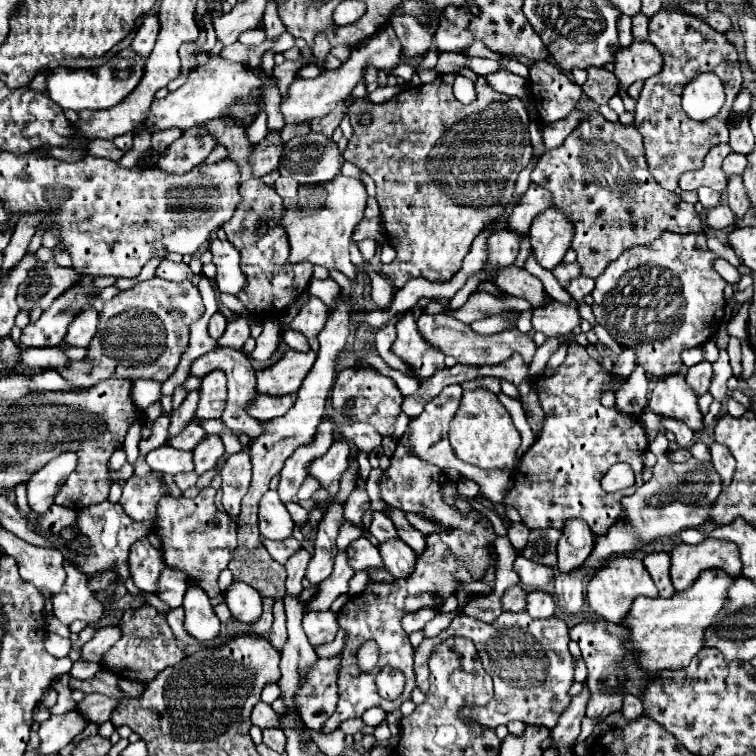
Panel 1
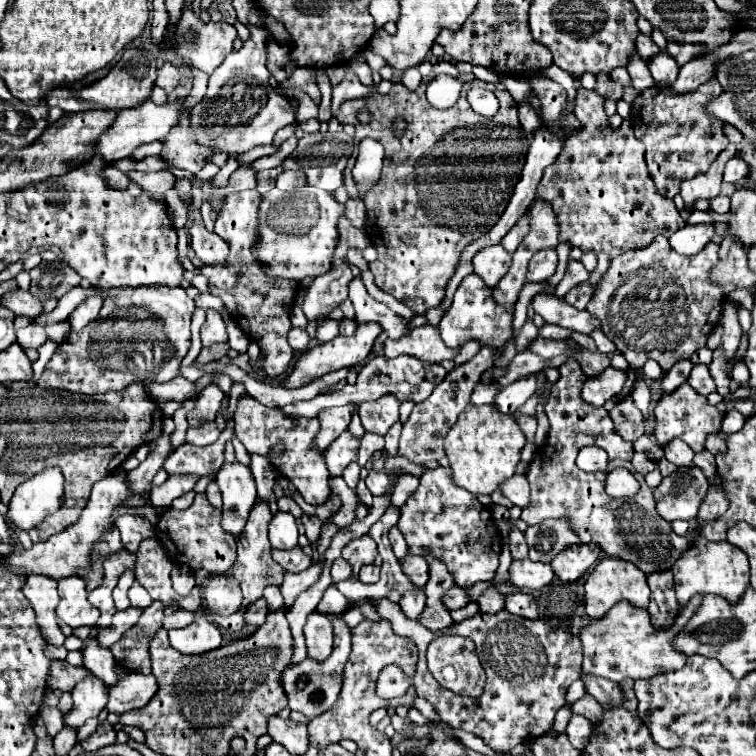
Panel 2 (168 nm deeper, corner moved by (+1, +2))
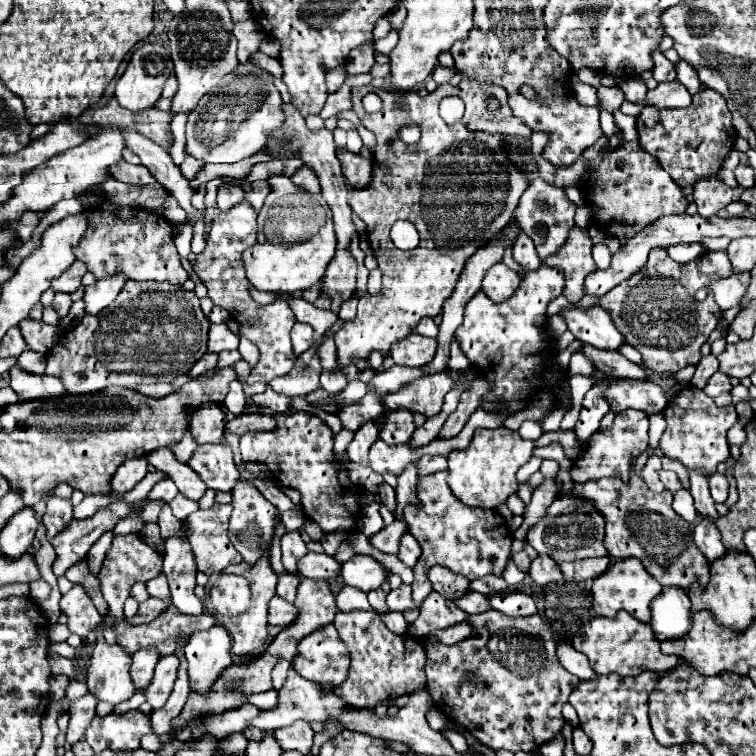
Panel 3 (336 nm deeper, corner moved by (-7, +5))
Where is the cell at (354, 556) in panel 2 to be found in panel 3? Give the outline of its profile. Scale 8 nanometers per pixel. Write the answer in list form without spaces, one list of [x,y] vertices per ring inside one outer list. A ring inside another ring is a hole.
[[[395,521],[391,525],[387,525],[385,529],[381,529],[379,533],[369,537],[369,543],[381,551],[381,553],[397,553],[399,549],[399,539],[401,535],[407,531],[407,523],[403,521]]]

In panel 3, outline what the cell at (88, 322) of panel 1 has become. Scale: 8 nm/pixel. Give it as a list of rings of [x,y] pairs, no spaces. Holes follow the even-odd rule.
[[[113,275],[113,277],[105,277],[95,281],[95,285],[85,287],[85,311],[87,313],[99,313],[103,311],[107,305],[111,305],[115,301],[115,297],[119,295],[119,291],[123,289],[123,283],[127,281],[125,275]]]

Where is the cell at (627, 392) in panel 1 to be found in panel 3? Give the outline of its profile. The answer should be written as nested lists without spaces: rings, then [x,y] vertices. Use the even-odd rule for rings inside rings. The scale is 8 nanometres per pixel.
[[[627,409],[623,413],[617,413],[613,425],[605,431],[599,431],[597,437],[589,439],[589,449],[583,453],[583,457],[577,459],[575,467],[571,469],[571,479],[577,483],[585,483],[589,479],[601,479],[601,477],[621,477],[623,481],[629,481],[629,467],[631,457],[639,455],[649,445],[649,421],[647,413],[639,413],[635,409]]]

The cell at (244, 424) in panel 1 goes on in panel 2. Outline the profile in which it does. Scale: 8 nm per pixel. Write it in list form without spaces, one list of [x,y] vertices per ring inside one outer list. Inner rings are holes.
[[[245,394],[239,400],[237,412],[235,412],[235,436],[241,440],[241,444],[247,448],[249,454],[261,454],[267,456],[273,464],[273,468],[293,482],[297,492],[305,498],[307,504],[325,504],[331,488],[327,484],[329,470],[323,460],[323,452],[315,448],[315,434],[319,432],[319,420],[317,418],[289,418],[283,414],[281,408],[267,408],[259,404],[255,398]],[[281,446],[281,454],[273,456],[273,448]]]

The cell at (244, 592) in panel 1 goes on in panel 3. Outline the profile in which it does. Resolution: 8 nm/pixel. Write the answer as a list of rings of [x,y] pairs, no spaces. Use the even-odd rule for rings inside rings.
[[[277,595],[269,601],[269,625],[273,625],[273,627],[285,627],[295,617],[297,617],[297,609],[291,603],[283,601]]]

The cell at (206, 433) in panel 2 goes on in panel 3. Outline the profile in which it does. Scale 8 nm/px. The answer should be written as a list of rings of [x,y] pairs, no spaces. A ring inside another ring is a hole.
[[[253,411],[253,413],[241,413],[235,419],[227,421],[225,425],[225,435],[235,433],[235,435],[243,435],[245,431],[265,431],[265,429],[273,429],[275,421],[271,419],[271,415],[261,413],[261,411]]]

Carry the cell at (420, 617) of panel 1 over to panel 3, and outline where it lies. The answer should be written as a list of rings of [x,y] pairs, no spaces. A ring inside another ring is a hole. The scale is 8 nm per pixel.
[[[447,471],[431,473],[417,483],[417,503],[405,509],[405,523],[409,525],[409,533],[421,545],[421,557],[413,567],[413,601],[417,605],[433,591],[427,579],[427,569],[433,565],[450,568],[454,573],[467,579],[479,579],[485,575],[501,575],[505,569],[513,535],[507,527],[507,521],[495,511],[485,511],[479,507],[463,505],[447,485]]]

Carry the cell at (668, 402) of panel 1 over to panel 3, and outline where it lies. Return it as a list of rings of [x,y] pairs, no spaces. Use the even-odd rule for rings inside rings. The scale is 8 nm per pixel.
[[[697,387],[681,389],[667,407],[667,429],[661,437],[661,451],[671,459],[679,459],[687,469],[699,469],[707,475],[715,473],[715,467],[729,457],[727,429],[737,423],[735,407],[717,407],[711,397]]]

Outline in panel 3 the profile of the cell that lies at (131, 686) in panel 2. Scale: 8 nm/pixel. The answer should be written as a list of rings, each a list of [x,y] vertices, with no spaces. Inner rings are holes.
[[[167,655],[167,657],[161,657],[157,667],[155,667],[155,675],[151,679],[151,685],[147,689],[143,689],[145,697],[147,697],[147,703],[153,707],[153,709],[161,709],[171,691],[173,691],[173,683],[175,683],[175,677],[177,677],[177,657],[175,655]]]

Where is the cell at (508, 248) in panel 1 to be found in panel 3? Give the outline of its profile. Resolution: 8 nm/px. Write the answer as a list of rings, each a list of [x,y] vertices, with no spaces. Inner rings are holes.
[[[495,263],[483,277],[483,291],[491,301],[507,301],[519,287],[521,277],[505,263]]]

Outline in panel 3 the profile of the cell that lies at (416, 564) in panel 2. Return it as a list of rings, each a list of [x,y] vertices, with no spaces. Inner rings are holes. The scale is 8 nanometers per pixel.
[[[441,565],[431,567],[427,571],[427,577],[429,577],[433,589],[449,599],[459,599],[469,589],[469,579],[455,575],[447,567],[441,567]]]

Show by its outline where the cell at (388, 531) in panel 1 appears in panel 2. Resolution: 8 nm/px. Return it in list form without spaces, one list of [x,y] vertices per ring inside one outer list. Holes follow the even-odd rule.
[[[393,528],[393,530],[389,532],[389,540],[391,540],[393,554],[397,556],[397,560],[399,560],[399,562],[403,562],[403,560],[405,560],[405,556],[407,556],[407,542],[405,542],[403,534],[399,532],[399,528]]]

